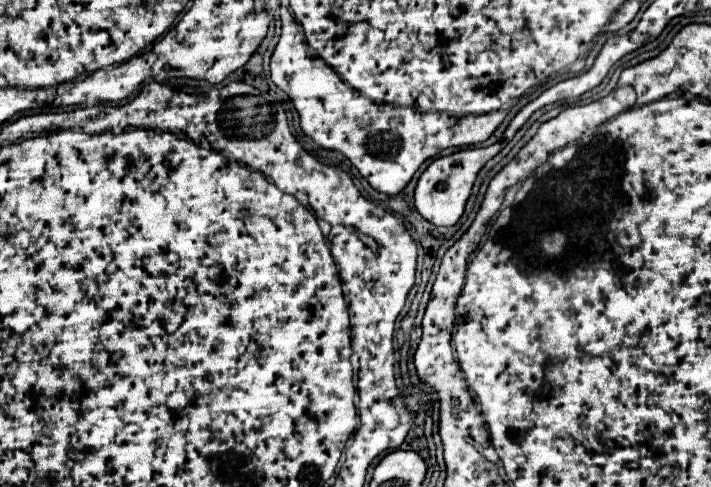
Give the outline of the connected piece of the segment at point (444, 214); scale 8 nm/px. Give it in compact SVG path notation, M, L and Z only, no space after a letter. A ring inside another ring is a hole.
M465 148L465 150L457 150L449 156L435 158L417 182L417 188L415 188L417 212L435 226L453 226L461 218L467 198L471 194L475 176L483 168L485 162L487 162L485 152L475 152L475 148Z

